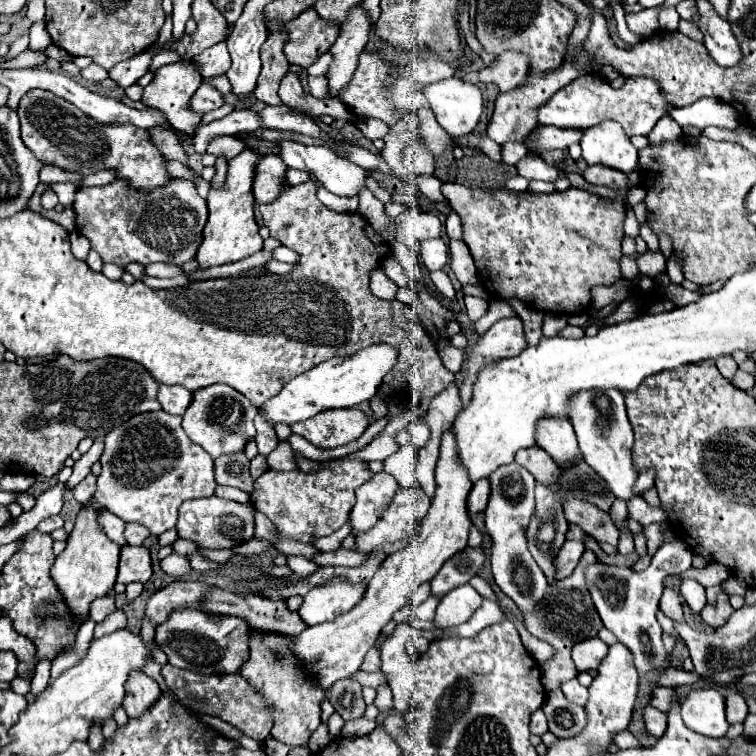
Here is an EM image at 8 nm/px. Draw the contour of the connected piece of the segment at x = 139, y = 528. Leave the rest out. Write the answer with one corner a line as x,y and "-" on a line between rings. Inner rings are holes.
127,524
127,528
125,528
125,538
131,546
141,546
145,542
145,538
149,538
149,536
151,536
151,532
143,524

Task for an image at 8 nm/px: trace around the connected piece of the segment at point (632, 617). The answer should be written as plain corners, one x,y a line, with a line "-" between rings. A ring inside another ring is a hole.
671,540
665,542
657,552
655,558
651,560
649,568
643,572
631,572
631,568
619,568
619,566
609,566
603,562
595,562
587,566
585,578
589,584
591,598
595,602
595,608
603,620
603,626
615,634
615,638
627,646
633,654
633,664
639,674
651,672
651,670
661,670
669,666
669,656
661,640
661,626
655,618
655,612
659,608
659,600
663,594
663,578
669,574
679,574
691,568
693,554
689,546
683,540

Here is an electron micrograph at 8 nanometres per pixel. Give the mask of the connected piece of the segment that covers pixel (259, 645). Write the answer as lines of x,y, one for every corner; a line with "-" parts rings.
255,632
249,644
251,656
243,664
241,674
247,680
251,680
251,684
255,684
255,688
259,688
259,692
267,696
267,700
271,700
275,712
275,728
271,730
271,736
287,744
289,748
299,748
307,744
309,736
321,724
319,704
325,698
325,692
315,692
315,688
311,688
311,676
307,676
307,672
303,672
303,668
299,666
299,660
291,656
287,642
289,638
285,636
275,634
261,636
261,632

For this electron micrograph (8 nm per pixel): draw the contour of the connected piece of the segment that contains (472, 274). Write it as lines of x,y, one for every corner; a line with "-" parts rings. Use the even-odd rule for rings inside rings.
451,240
449,242
449,250
451,250
451,270
455,272
455,276
461,282
461,286
477,284
477,268
473,264
469,248
463,242

